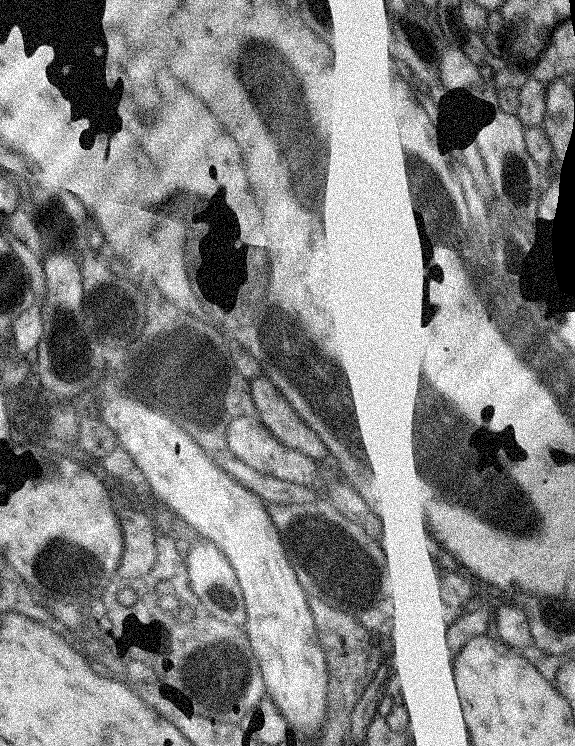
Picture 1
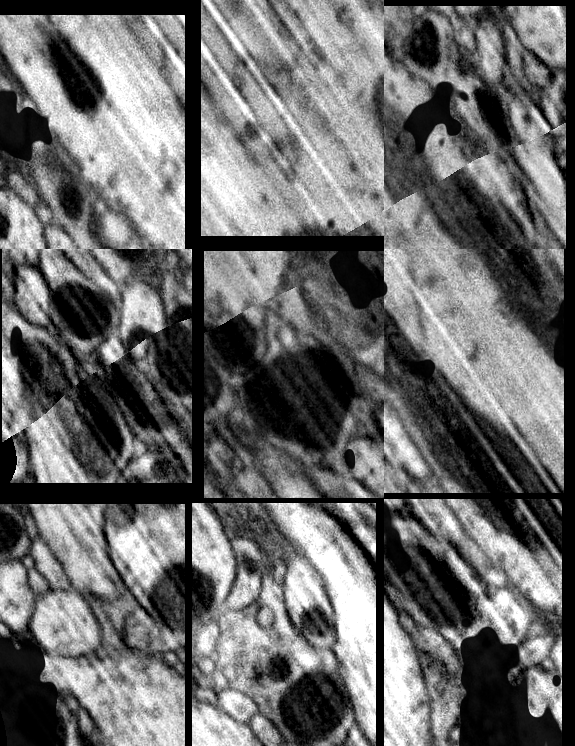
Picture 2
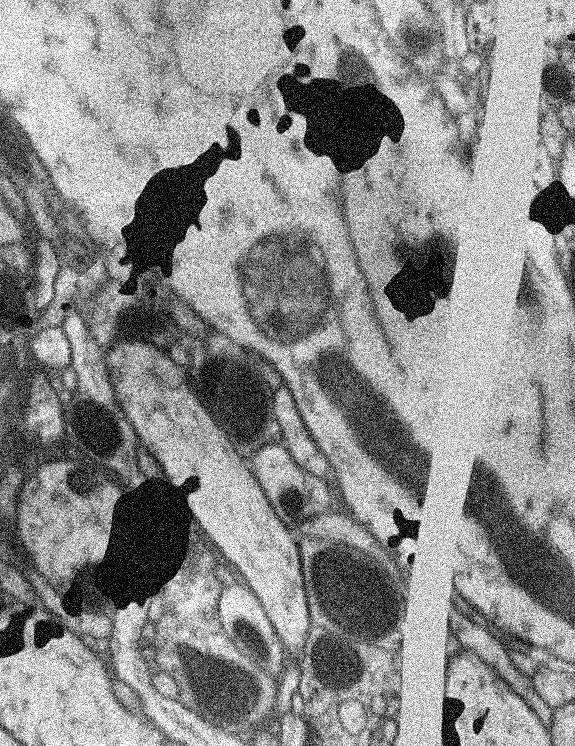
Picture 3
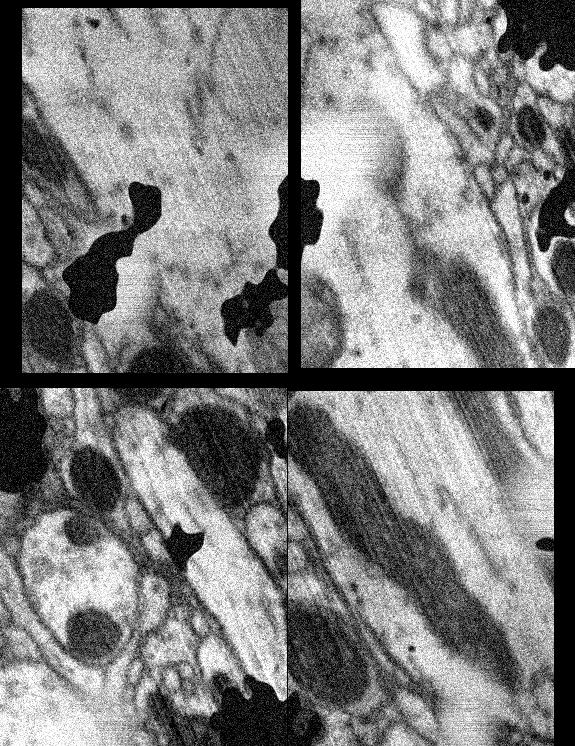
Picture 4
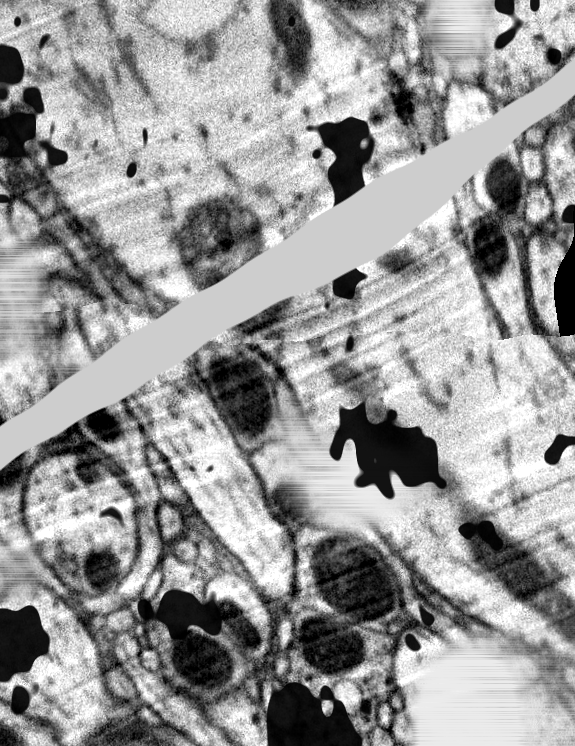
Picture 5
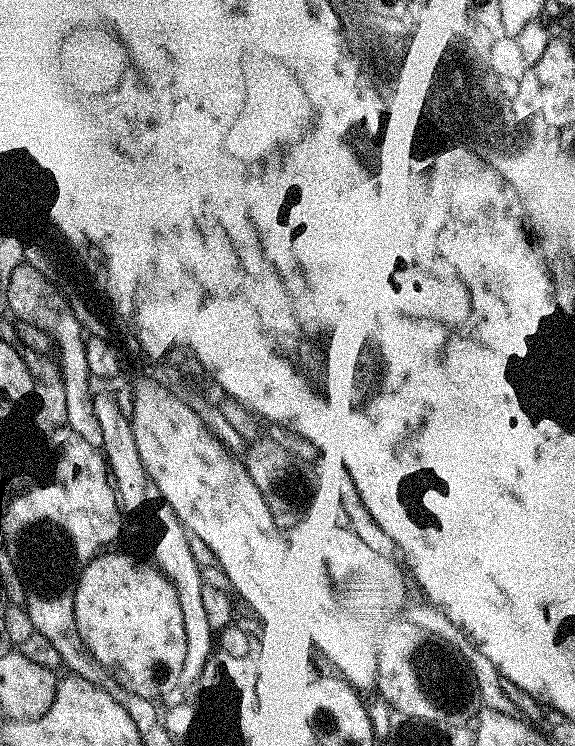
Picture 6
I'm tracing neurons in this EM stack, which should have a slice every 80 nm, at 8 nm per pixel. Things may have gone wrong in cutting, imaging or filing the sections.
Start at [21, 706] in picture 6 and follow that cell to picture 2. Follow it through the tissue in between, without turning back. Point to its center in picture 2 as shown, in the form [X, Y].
[66, 622]

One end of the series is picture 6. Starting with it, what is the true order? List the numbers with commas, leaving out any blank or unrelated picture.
6, 5, 3, 4, 1, 2

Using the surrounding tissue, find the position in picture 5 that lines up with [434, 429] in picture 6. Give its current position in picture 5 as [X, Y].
[370, 346]

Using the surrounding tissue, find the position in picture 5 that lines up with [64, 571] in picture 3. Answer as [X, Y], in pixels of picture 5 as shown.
[71, 554]

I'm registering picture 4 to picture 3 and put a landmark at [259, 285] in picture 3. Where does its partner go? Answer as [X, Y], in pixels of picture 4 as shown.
[270, 337]

